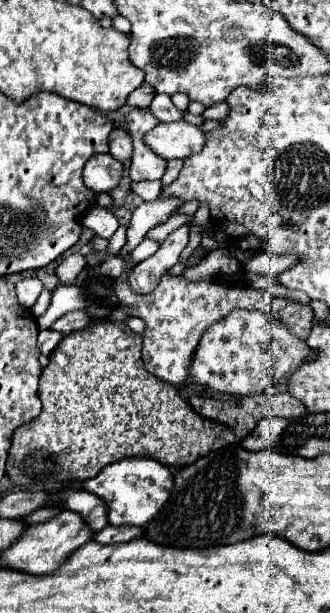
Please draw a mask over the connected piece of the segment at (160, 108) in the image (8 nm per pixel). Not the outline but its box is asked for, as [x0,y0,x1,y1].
[150,93,184,121]

